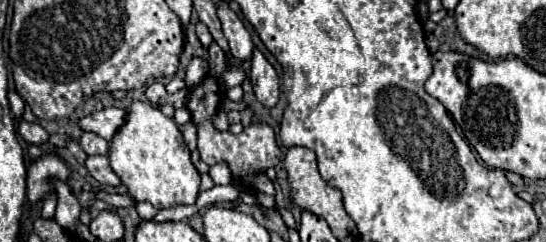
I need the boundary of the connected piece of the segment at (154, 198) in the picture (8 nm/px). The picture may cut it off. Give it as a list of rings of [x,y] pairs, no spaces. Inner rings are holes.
[[[135,101],[129,107],[121,131],[111,141],[109,161],[135,201],[149,201],[157,209],[193,205],[197,201],[201,175],[191,163],[183,135],[171,117],[149,103]]]

